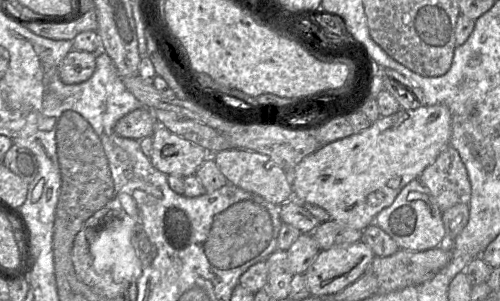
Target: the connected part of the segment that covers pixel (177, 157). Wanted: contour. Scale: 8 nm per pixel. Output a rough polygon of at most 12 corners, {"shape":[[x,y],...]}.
{"shape":[[162,126],[150,162],[166,175],[194,175],[208,151]]}

